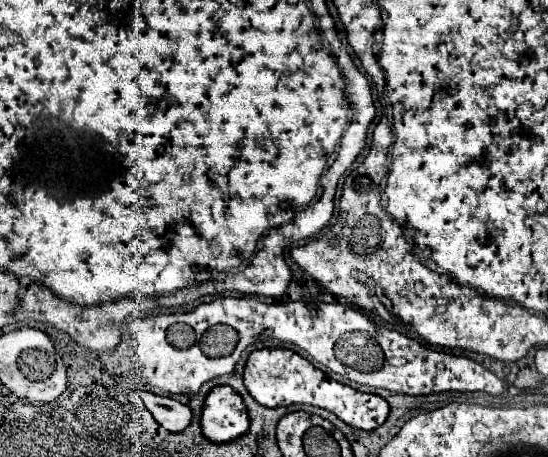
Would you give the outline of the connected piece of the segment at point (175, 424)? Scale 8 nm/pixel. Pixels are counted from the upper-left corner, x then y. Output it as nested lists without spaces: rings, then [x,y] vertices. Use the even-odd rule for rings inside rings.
[[[139,392],[139,400],[153,414],[153,418],[169,432],[183,432],[191,424],[191,418],[193,418],[191,408],[169,396]]]

